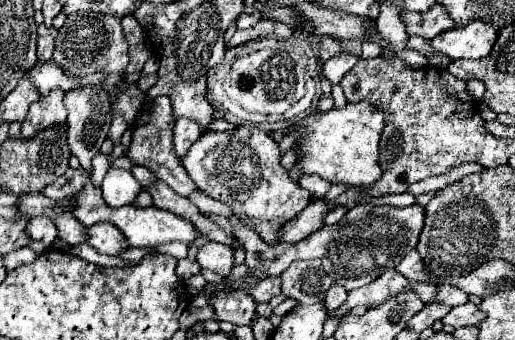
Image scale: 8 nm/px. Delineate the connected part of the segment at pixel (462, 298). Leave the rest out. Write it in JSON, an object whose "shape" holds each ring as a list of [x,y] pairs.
{"shape":[[[442,284],[442,286],[438,286],[438,298],[436,298],[436,302],[444,302],[444,304],[448,304],[452,308],[452,306],[458,306],[458,304],[466,304],[468,302],[468,294],[462,292],[456,286]]]}

